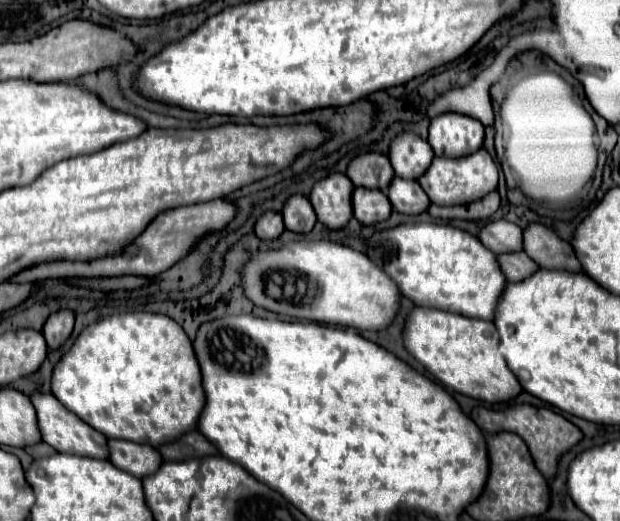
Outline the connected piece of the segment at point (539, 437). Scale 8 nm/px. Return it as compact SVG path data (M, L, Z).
M479 405L471 411L471 419L483 431L487 431L491 435L495 435L499 431L517 433L527 443L527 447L535 459L535 465L547 479L553 479L557 475L557 465L559 465L561 455L567 453L573 445L577 445L583 439L583 433L573 423L569 423L565 417L561 417L559 413L555 413L551 409L537 409L531 405L517 405L517 407L513 405L507 409L491 409L491 407Z

